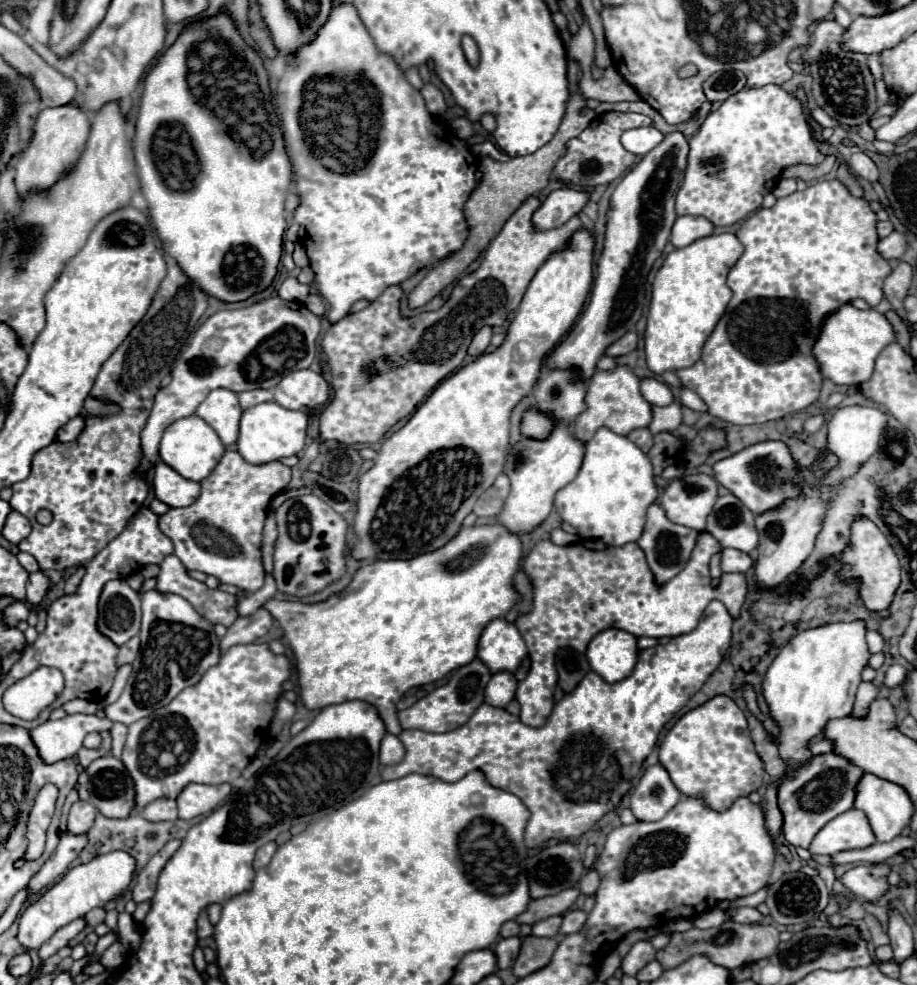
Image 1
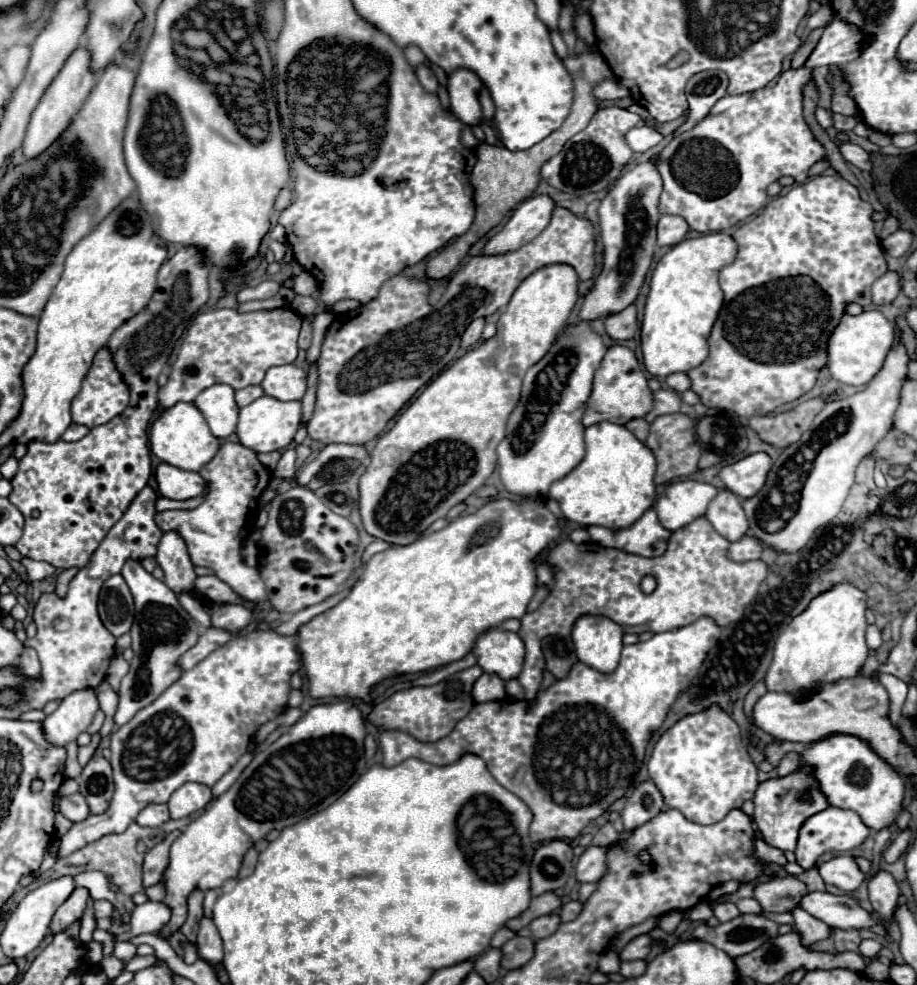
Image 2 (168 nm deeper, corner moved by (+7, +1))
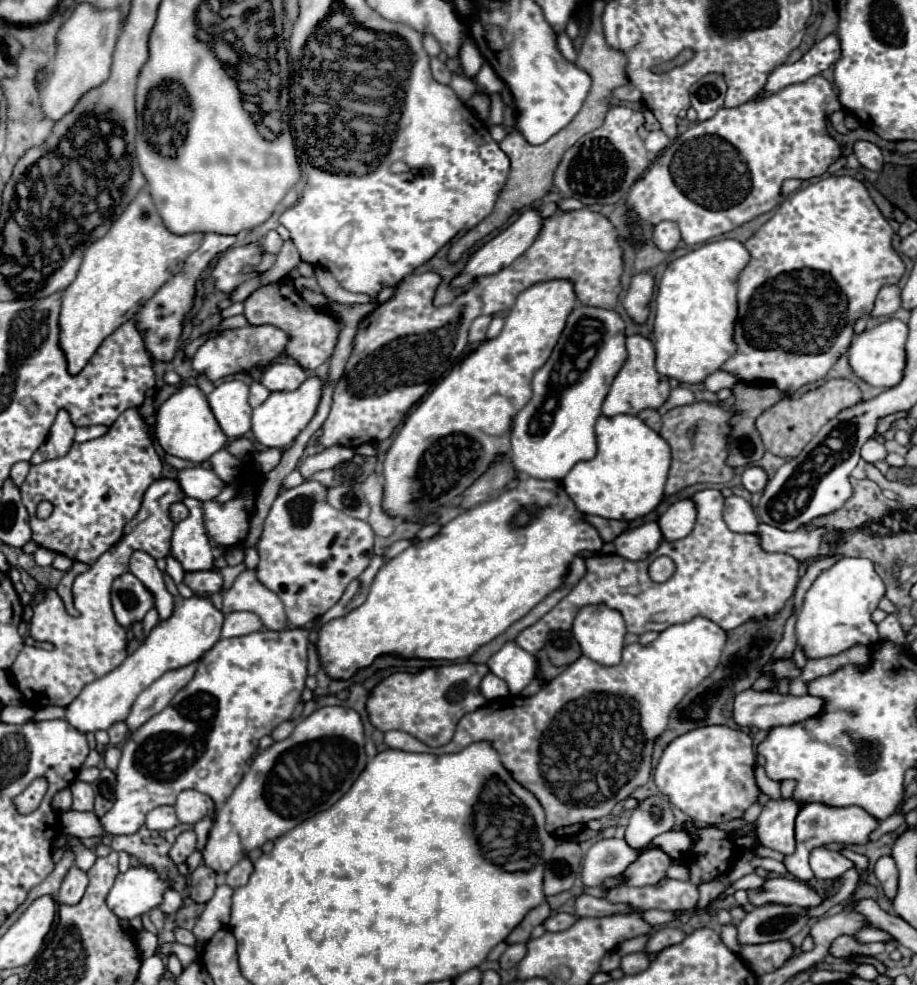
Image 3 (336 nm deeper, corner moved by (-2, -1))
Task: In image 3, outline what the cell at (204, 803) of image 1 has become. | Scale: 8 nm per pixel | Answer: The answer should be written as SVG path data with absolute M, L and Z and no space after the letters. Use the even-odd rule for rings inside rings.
M186 789L178 795L178 801L174 805L178 821L196 825L202 817L208 815L208 811L214 807L214 801L208 795L198 793L196 789Z

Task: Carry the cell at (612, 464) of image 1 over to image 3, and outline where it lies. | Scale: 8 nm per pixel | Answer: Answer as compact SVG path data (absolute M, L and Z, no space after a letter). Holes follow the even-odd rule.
M614 415L614 417L600 417L596 423L596 439L598 439L598 453L590 461L578 461L570 473L562 479L566 493L576 503L578 511L586 515L598 515L606 519L618 521L636 521L650 511L654 511L662 497L664 497L664 483L670 469L670 447L668 443L650 429L642 419L636 415Z

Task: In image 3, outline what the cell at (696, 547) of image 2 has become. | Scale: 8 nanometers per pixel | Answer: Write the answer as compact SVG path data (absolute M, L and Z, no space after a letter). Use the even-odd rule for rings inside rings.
M704 489L692 497L696 505L694 531L678 541L664 541L644 561L626 561L620 555L592 555L586 559L588 573L584 579L538 623L524 629L514 641L536 655L544 647L546 635L554 629L568 631L580 607L604 603L618 609L628 625L628 633L642 635L650 623L686 623L698 615L718 623L724 631L736 629L748 621L772 619L784 603L794 595L798 583L800 563L786 553L768 553L760 545L758 535L734 533L722 519L724 497L718 489ZM668 555L676 571L664 583L654 583L648 577L648 565L652 559Z

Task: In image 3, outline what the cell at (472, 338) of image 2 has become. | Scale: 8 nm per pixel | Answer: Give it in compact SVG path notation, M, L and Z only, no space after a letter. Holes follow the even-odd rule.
M482 315L470 325L470 343L480 343L486 339L486 329L488 329L490 321L492 321L490 315Z

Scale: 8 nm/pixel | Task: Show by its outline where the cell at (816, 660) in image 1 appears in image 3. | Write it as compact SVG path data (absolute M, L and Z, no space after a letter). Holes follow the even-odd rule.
M844 557L822 571L808 589L796 623L796 637L806 657L828 657L858 643L876 643L880 637L870 615L884 597L884 591L884 581L874 571L874 563L864 557Z

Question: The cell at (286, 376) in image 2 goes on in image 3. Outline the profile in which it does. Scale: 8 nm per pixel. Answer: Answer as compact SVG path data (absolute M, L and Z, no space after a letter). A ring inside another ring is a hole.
M276 361L270 367L266 367L260 383L270 391L294 391L304 379L306 371L300 365Z

